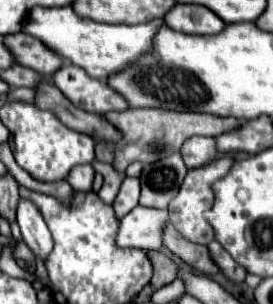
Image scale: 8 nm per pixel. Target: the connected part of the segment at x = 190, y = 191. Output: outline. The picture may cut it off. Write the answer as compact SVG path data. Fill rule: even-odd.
M220 157L218 161L212 161L210 165L204 165L204 167L198 167L198 169L190 169L186 179L184 179L184 183L180 185L180 193L170 201L170 205L168 205L170 223L188 241L194 241L194 243L200 243L200 245L208 245L214 239L212 227L204 219L204 211L210 209L210 205L214 201L214 193L212 193L210 185L214 181L218 181L220 177L224 177L230 171L230 167L232 167L232 159L230 157Z

